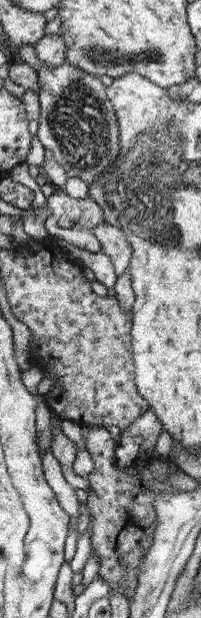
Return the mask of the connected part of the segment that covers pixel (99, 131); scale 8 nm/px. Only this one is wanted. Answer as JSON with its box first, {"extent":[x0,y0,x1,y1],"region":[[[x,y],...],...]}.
{"extent":[18,45,120,186],"region":[[[21,45],[18,59],[32,66],[40,86],[40,119],[37,138],[53,152],[53,159],[67,172],[68,178],[83,179],[91,186],[120,151],[118,119],[111,101],[107,98],[106,87],[98,76],[93,76],[78,66],[51,68],[40,63],[36,45]]]}

